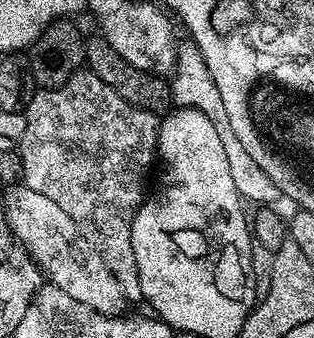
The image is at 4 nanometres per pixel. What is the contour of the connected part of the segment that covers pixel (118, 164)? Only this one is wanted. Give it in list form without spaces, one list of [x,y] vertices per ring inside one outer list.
[[[80,69],[74,71],[69,77],[69,81],[65,81],[65,85],[61,85],[57,89],[49,89],[48,91],[39,89],[34,92],[25,103],[25,133],[18,139],[19,152],[21,153],[21,165],[23,173],[22,182],[30,190],[36,190],[42,196],[49,197],[54,204],[61,205],[69,217],[73,219],[84,238],[94,246],[101,257],[105,259],[105,263],[109,265],[109,270],[117,279],[121,289],[124,290],[124,297],[129,301],[137,301],[143,299],[141,293],[141,277],[137,277],[137,257],[133,257],[133,217],[137,213],[139,206],[143,204],[147,187],[147,174],[151,171],[151,166],[156,166],[157,152],[159,150],[159,124],[160,116],[154,111],[146,111],[137,105],[133,105],[129,101],[125,101],[125,97],[121,97],[121,93],[117,93],[117,89],[113,89],[113,85],[105,85],[105,81],[101,81],[101,77],[97,77],[97,73],[93,73],[90,69]]]

